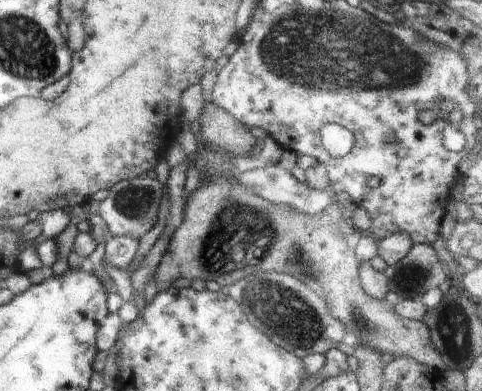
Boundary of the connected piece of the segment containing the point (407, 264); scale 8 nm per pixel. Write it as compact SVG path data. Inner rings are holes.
M413 244L410 252L384 271L388 278L389 290L396 292L401 299L422 299L422 295L434 287L447 287L453 279L445 268L445 262L431 244Z

